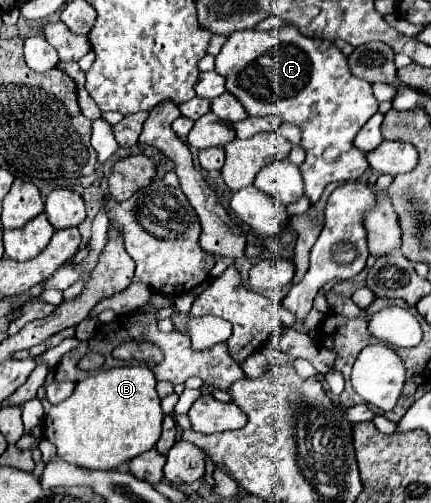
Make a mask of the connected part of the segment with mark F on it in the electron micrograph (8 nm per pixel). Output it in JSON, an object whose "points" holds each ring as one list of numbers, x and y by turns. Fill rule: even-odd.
{"points":[[283,25,275,31,245,29,227,37,221,53,215,57,215,71,225,77,225,89,235,95,249,115,279,115,283,123,293,123,301,129,301,147,307,153,301,175,305,183,305,195,315,205,325,189,333,181,355,181,367,169,367,157,353,145,357,131,377,113,377,99,371,85,351,75,345,55,333,45,321,39,311,39,299,33,295,25]]}

